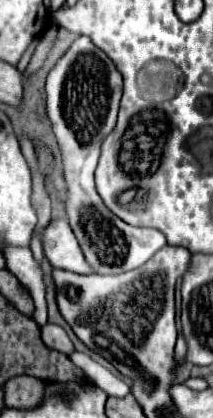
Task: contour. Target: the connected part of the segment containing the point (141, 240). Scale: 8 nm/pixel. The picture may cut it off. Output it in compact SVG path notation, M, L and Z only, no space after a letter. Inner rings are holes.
M78 37L66 51L66 55L50 71L46 79L46 95L48 119L64 157L68 183L66 213L70 219L70 227L86 255L86 261L96 267L96 273L100 275L124 273L144 265L156 251L166 245L164 233L160 233L158 229L142 229L124 223L122 219L112 215L112 211L102 203L94 187L94 169L98 163L102 139L116 125L118 103L122 97L120 71L102 49L90 43L88 37Z

